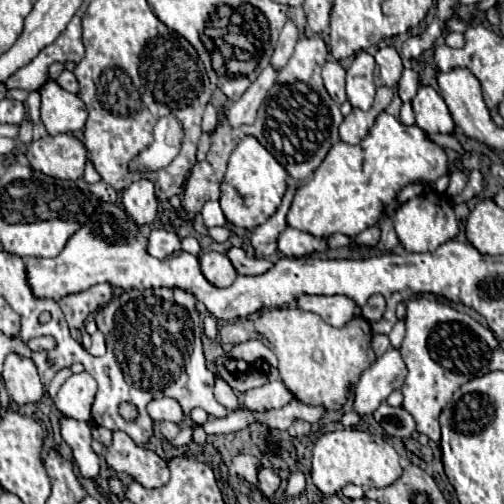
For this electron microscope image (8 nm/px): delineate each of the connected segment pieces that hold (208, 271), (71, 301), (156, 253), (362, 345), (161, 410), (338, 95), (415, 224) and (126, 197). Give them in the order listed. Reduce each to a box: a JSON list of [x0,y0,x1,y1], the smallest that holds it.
[[199,251,239,287],[59,283,113,329],[147,229,181,257],[247,307,371,411],[147,397,183,423],[321,61,347,103],[395,195,459,251],[123,179,157,225]]

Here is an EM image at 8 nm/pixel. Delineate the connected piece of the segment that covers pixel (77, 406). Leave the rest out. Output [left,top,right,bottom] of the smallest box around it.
[53,371,97,421]

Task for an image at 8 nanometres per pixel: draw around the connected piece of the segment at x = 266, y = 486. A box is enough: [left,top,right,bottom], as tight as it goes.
[257,467,281,497]

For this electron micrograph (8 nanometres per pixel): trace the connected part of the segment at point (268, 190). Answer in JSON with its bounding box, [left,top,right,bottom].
[219,137,287,229]

